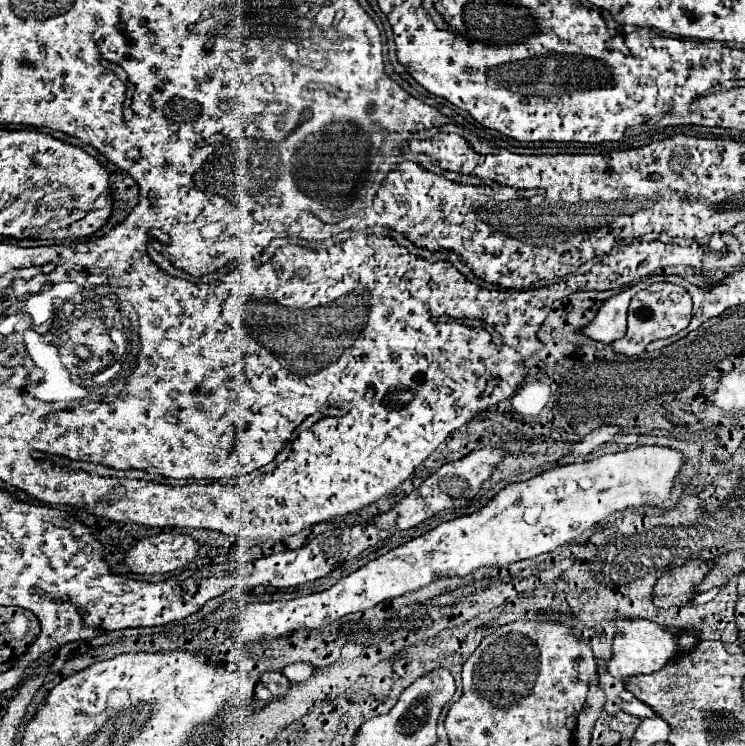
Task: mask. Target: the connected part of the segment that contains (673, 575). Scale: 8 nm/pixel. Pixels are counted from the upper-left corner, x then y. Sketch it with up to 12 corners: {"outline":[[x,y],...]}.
{"outline":[[693,559],[653,587],[657,607],[689,605],[709,563]]}

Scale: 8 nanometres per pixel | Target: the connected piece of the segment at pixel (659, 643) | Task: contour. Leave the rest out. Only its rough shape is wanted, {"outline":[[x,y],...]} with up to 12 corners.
{"outline":[[617,619],[609,673],[663,669],[677,637],[655,621]]}

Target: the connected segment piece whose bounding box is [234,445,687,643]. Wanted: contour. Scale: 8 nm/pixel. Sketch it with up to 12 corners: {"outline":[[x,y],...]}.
{"outline":[[641,445],[509,485],[327,591],[249,603],[235,640],[319,629],[437,579],[507,567],[685,467]]}

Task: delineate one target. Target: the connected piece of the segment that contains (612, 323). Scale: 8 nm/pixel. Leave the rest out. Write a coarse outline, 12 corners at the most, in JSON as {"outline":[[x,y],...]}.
{"outline":[[641,281],[609,297],[583,329],[595,341],[611,343],[627,331],[627,309]]}

